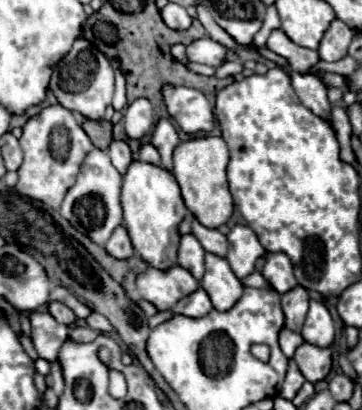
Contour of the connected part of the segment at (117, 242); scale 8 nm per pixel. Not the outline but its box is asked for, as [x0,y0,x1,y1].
[106,226,134,260]

